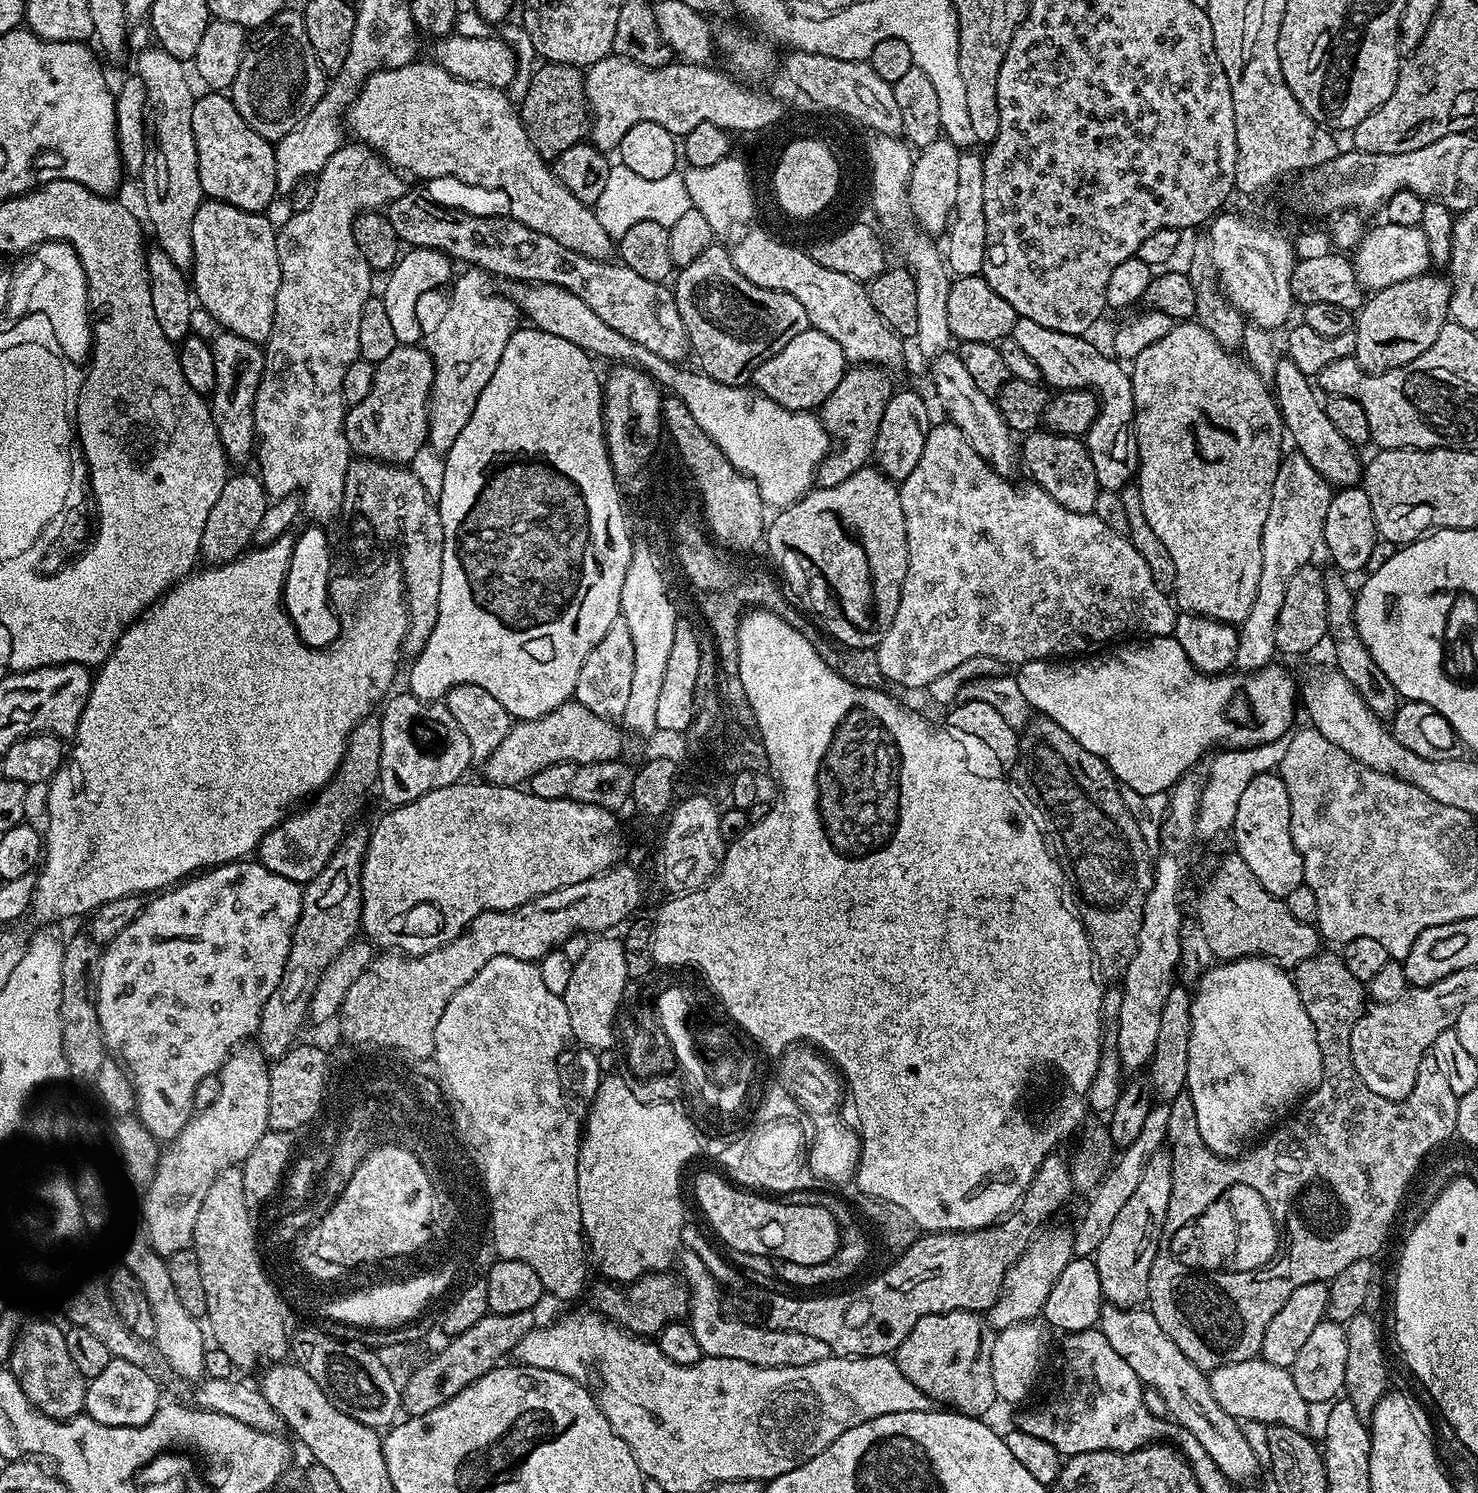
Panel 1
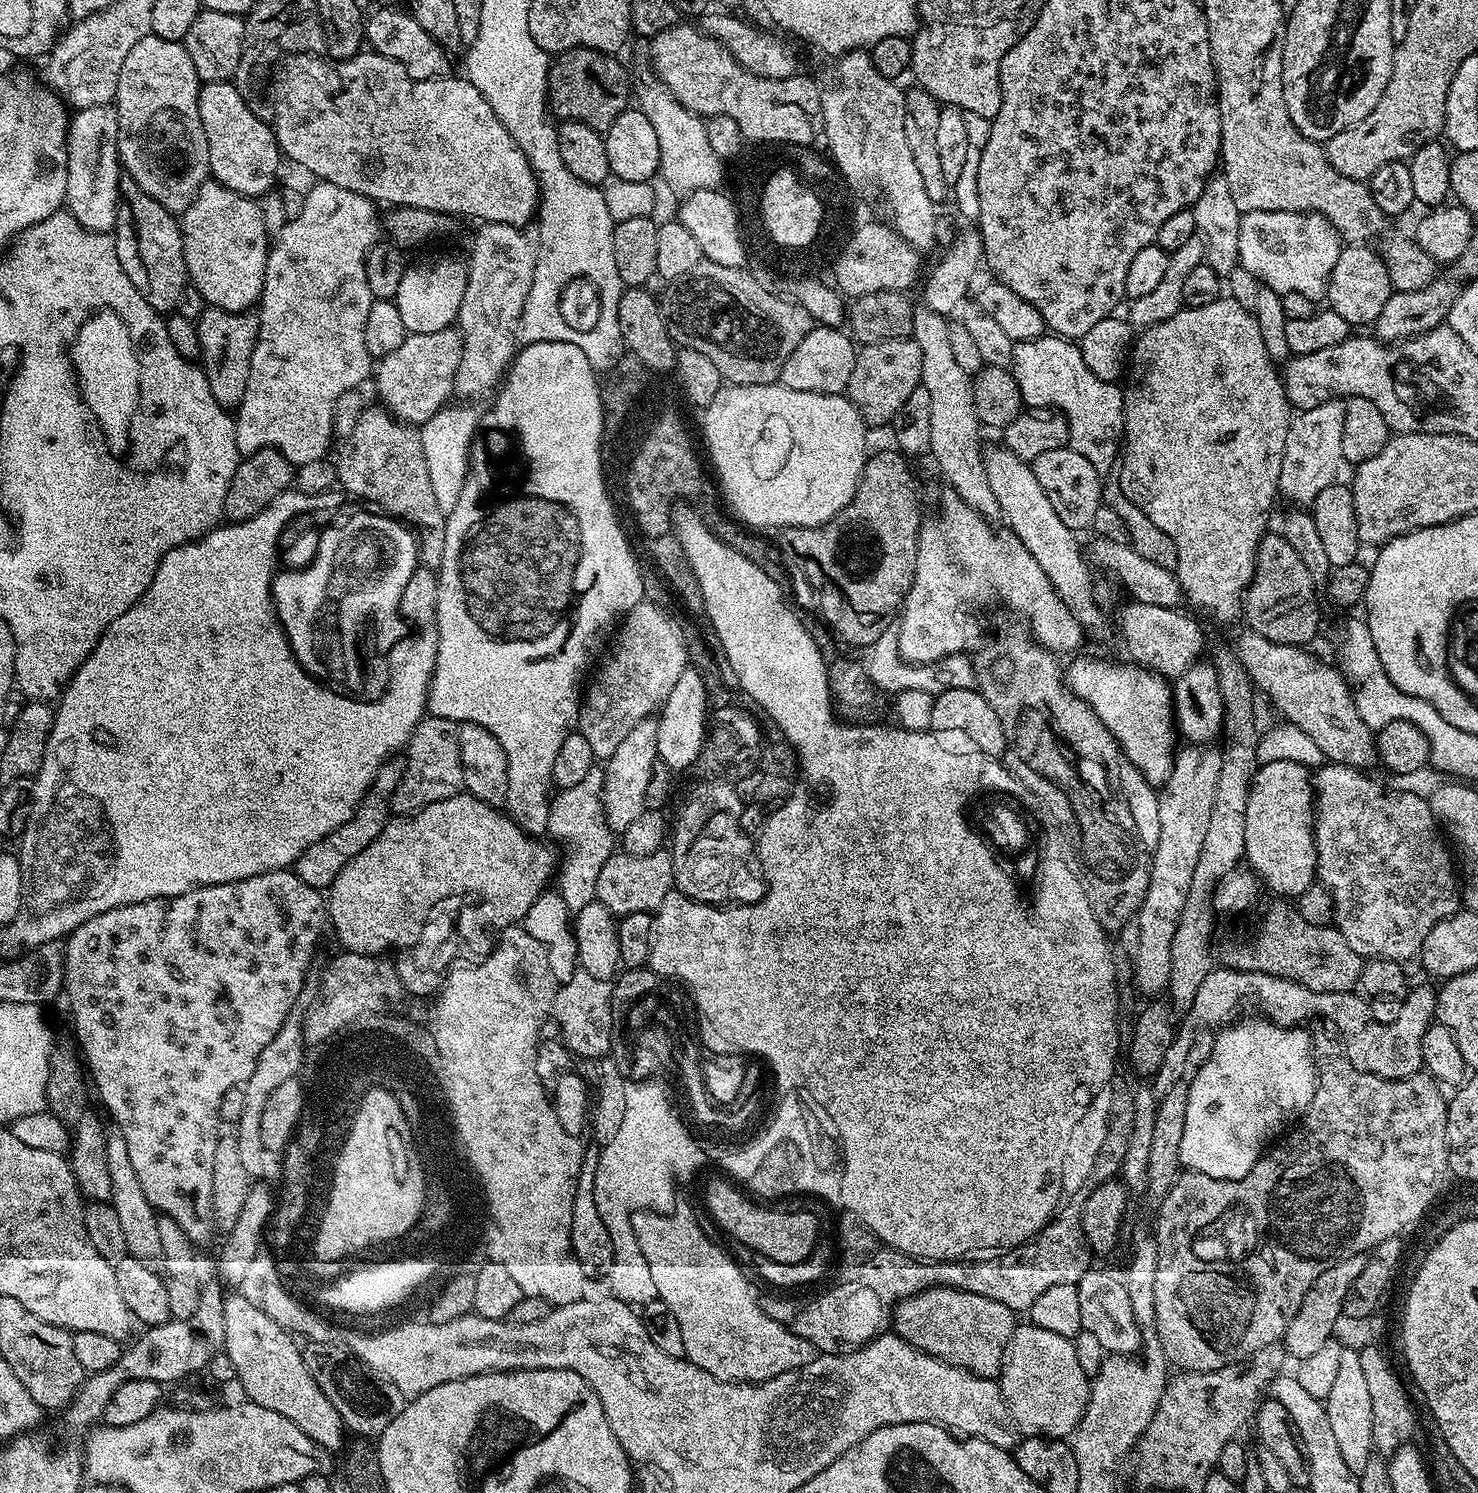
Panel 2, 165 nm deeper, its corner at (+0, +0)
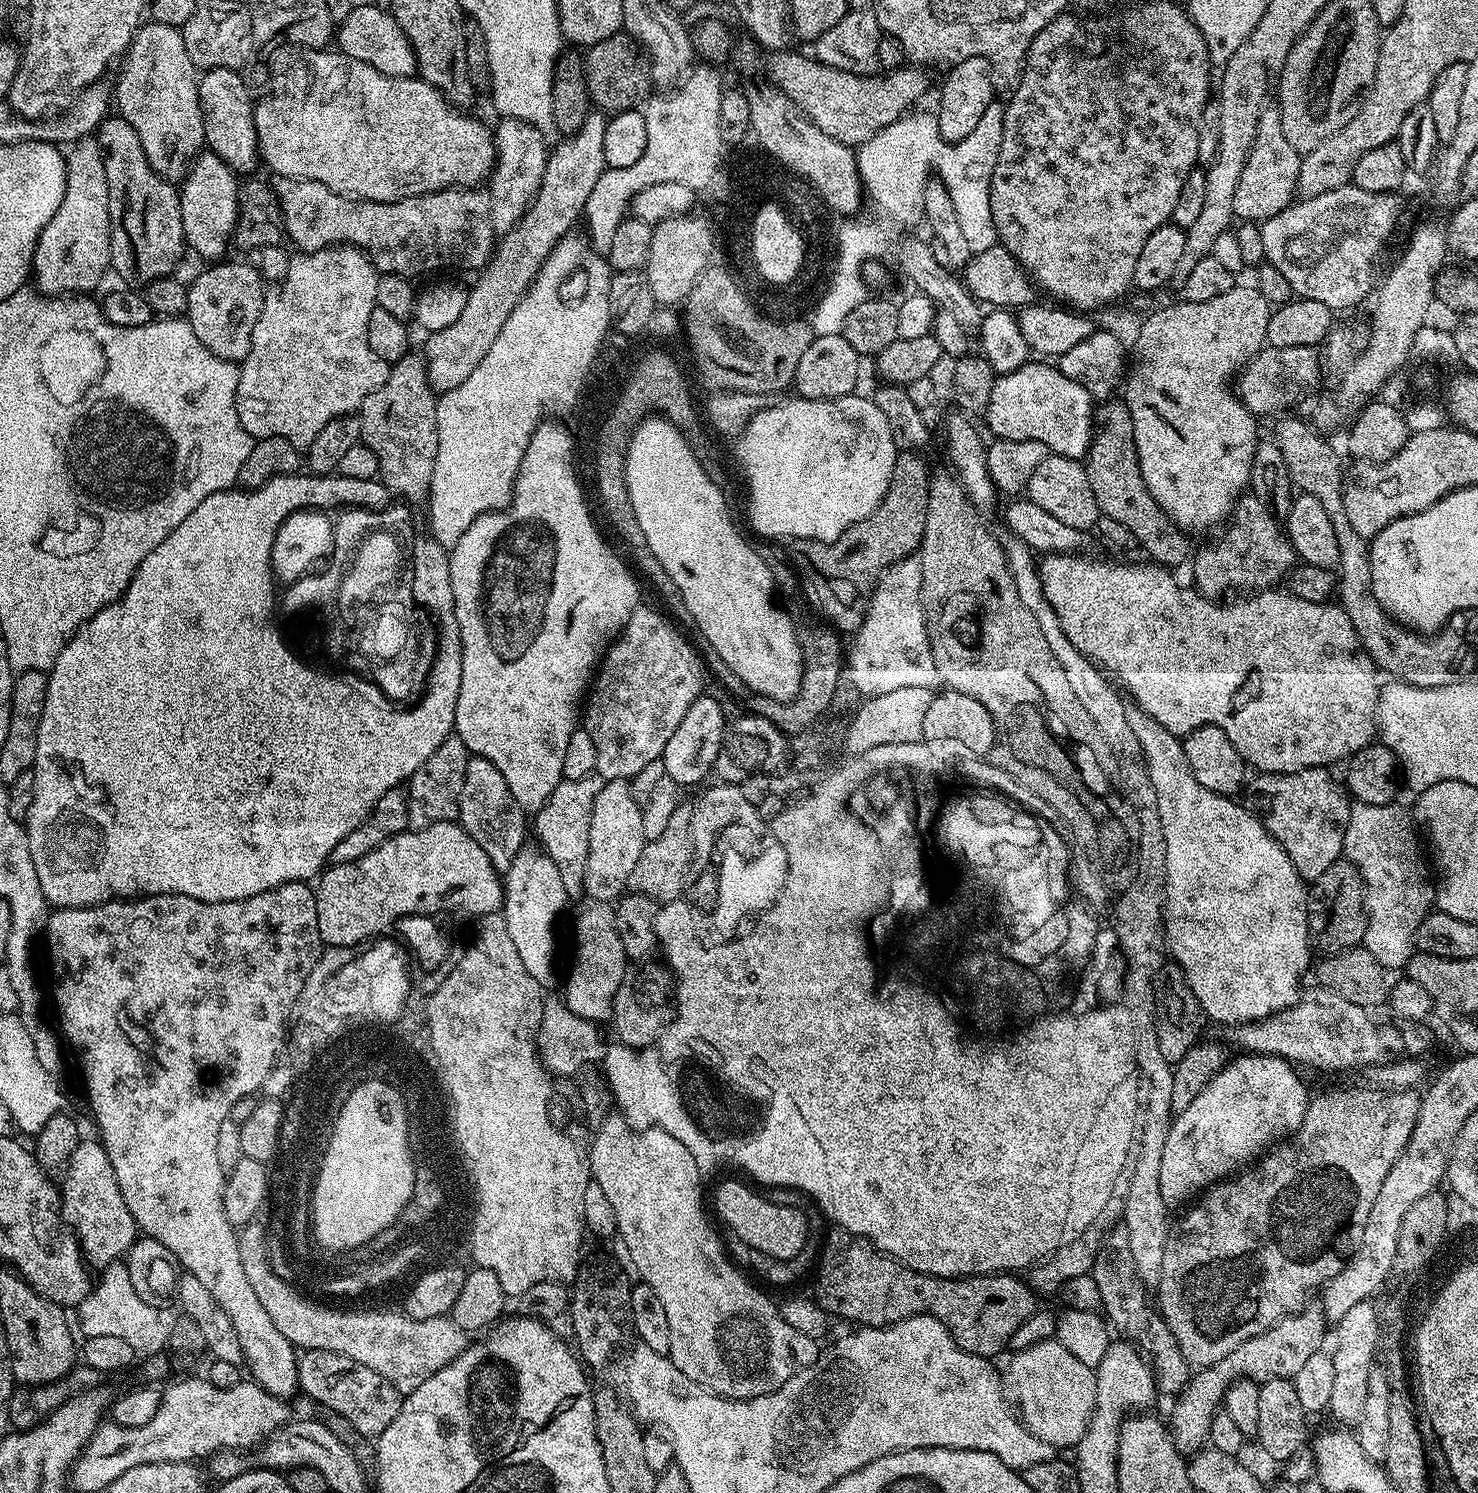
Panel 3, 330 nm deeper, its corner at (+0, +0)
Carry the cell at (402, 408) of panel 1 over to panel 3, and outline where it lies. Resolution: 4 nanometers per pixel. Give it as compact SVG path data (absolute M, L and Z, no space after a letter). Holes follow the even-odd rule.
M599 110L589 111L586 122L571 134L565 135L564 140L557 148L553 147L548 154L546 170L542 174L542 186L538 186L538 194L532 200L532 204L526 210L526 214L516 223L509 232L503 233L499 242L495 245L491 263L479 273L473 288L467 289L468 301L466 306L458 314L458 322L450 322L446 330L438 330L427 337L422 355L424 363L428 365L428 381L433 392L443 394L454 390L454 386L462 386L470 374L478 367L478 362L486 358L490 346L494 346L494 338L498 338L498 330L506 323L506 318L514 314L514 308L518 302L528 293L528 288L535 282L540 273L540 267L546 262L546 258L554 250L554 246L562 237L569 235L572 228L584 215L586 198L590 198L590 190L594 190L594 182L604 172L604 151L602 142L606 138L606 126L609 117Z

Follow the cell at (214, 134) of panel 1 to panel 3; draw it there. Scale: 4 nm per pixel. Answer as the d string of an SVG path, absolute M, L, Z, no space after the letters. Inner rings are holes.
M209 68L199 77L200 109L204 119L204 143L207 151L218 154L233 172L252 174L258 165L260 147L254 126L254 100L235 68Z

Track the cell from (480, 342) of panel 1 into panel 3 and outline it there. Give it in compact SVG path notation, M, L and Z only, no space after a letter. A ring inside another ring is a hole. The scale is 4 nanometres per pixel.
M507 118L495 125L494 139L496 142L496 164L492 168L490 185L487 189L490 202L490 222L496 234L509 232L526 214L532 200L538 194L538 186L542 186L542 174L546 170L546 162L550 151L543 132L539 132L533 124L521 120Z

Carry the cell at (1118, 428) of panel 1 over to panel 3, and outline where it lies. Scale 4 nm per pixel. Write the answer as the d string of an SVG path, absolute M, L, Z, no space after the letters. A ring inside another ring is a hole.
M1027 362L1013 372L997 375L994 390L990 390L990 402L986 419L991 434L998 440L1029 440L1042 442L1053 456L1065 456L1083 461L1094 435L1094 399L1078 382L1060 372L1052 362Z

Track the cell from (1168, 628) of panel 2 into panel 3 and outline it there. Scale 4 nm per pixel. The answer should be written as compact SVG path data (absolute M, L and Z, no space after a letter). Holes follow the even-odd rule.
M1066 552L1045 555L1038 564L1042 590L1054 614L1058 614L1058 622L1062 622L1066 638L1070 638L1070 642L1080 653L1105 673L1113 672L1128 687L1129 694L1136 699L1133 700L1135 707L1154 718L1154 722L1164 726L1170 734L1183 738L1189 736L1195 728L1203 728L1205 724L1217 725L1226 734L1226 738L1230 738L1234 750L1244 759L1245 765L1252 767L1253 764L1256 767L1255 771L1260 774L1294 774L1298 770L1328 768L1339 760L1347 761L1358 750L1373 743L1378 732L1376 707L1381 689L1381 685L1376 684L1378 669L1366 654L1354 626L1350 626L1350 618L1346 618L1346 610L1342 610L1339 603L1306 602L1303 598L1292 596L1287 590L1261 590L1243 598L1228 598L1221 602L1219 599L1203 596L1195 587L1183 588L1168 573L1171 571L1167 567L1155 562L1119 564L1116 560L1095 560L1092 556L1084 555Z

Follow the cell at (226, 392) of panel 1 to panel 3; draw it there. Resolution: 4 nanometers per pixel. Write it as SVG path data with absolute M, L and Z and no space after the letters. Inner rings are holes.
M216 262L205 267L208 269L188 284L186 319L194 334L198 334L198 342L202 342L210 354L223 360L243 362L250 354L258 314L262 314L264 309L266 281L255 263L224 263Z

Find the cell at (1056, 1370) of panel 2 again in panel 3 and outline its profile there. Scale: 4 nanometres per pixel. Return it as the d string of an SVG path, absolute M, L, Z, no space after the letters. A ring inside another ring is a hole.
M1056 1339L1043 1340L1036 1346L1012 1354L1006 1370L1001 1373L1001 1384L1004 1388L1005 1399L1015 1406L1016 1413L1022 1424L1039 1440L1046 1441L1054 1448L1059 1446L1075 1447L1082 1435L1089 1429L1093 1410L1097 1404L1097 1380L1095 1369L1080 1362L1063 1344Z

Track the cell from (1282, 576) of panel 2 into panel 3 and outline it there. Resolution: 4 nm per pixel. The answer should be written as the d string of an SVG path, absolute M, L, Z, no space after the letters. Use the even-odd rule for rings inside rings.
M1251 494L1241 496L1232 510L1227 528L1228 532L1219 533L1220 540L1204 544L1197 552L1195 549L1191 553L1191 583L1203 596L1224 598L1231 593L1228 592L1231 588L1236 594L1255 594L1261 590L1275 589L1279 585L1276 583L1279 580L1281 583L1297 563L1298 557L1292 551L1292 544L1281 521L1258 497Z

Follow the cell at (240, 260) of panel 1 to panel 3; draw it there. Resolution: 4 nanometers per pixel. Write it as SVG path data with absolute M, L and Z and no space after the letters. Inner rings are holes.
M202 150L196 155L188 173L184 175L179 185L180 205L182 206L182 230L184 243L201 256L204 262L216 262L233 239L236 219L239 216L239 192L241 185L238 183L237 173L233 172L218 154Z

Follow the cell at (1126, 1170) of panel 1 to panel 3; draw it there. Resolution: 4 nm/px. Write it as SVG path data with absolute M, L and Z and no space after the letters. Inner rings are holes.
M1323 986L1303 993L1293 1008L1270 1016L1267 1020L1252 1020L1231 1029L1232 1040L1248 1054L1281 1056L1293 1065L1309 1064L1320 1072L1344 1072L1347 1068L1363 1070L1381 1063L1386 1053L1379 1044L1379 1027L1372 1021L1369 1009L1354 1006Z

